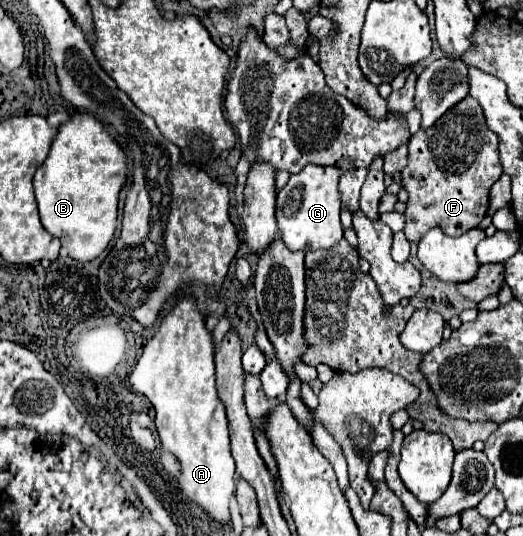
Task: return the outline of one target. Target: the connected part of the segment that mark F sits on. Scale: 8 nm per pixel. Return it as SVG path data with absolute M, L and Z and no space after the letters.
M467 96L461 100L461 104L455 104L429 132L417 132L409 140L409 162L401 172L403 188L409 192L407 210L405 210L405 236L409 242L419 242L421 236L433 228L441 226L445 234L449 236L461 236L467 230L479 226L483 216L489 210L489 190L491 186L501 178L501 160L499 160L499 140L497 136L487 128L485 116L481 112L481 106L477 100Z

